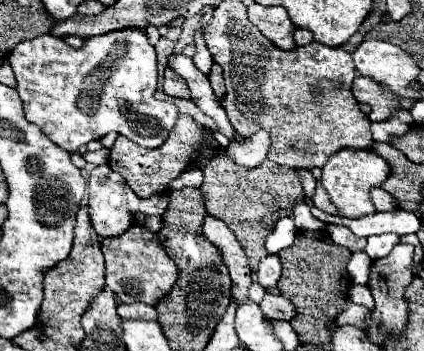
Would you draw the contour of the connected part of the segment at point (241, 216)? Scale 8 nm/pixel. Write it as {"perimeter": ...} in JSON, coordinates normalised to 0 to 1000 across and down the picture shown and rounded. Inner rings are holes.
{"perimeter":[[[533,436],[509,442],[505,459],[495,459],[481,481],[476,550],[491,607],[533,630],[533,641],[542,641],[542,652],[552,658],[561,692],[580,715],[590,766],[599,778],[608,772],[613,738],[623,726],[637,726],[623,704],[623,687],[646,658],[651,630],[665,618],[689,618],[693,573],[717,573],[717,538],[698,481],[646,470],[646,459],[637,453],[618,459],[618,470],[599,481],[571,481],[552,470],[552,459],[533,447]]]}

